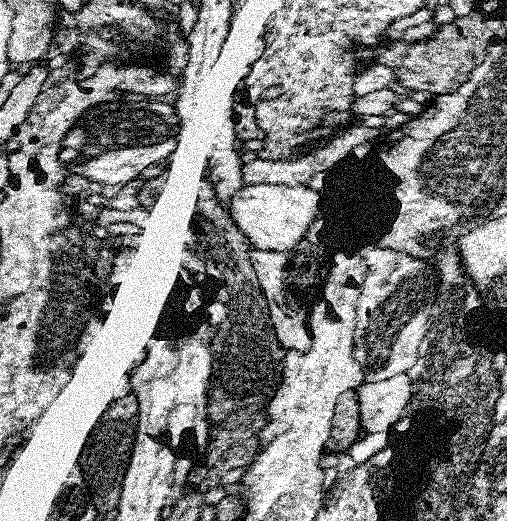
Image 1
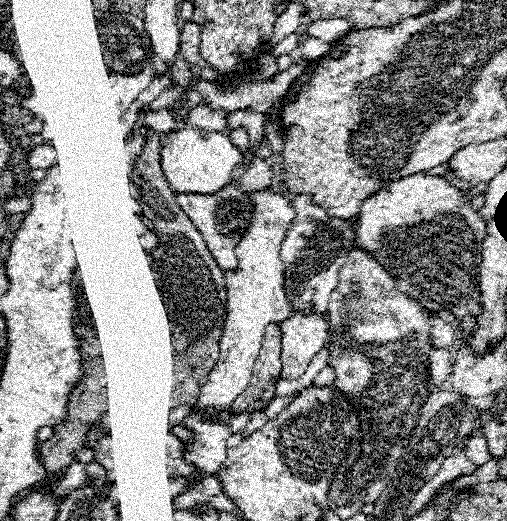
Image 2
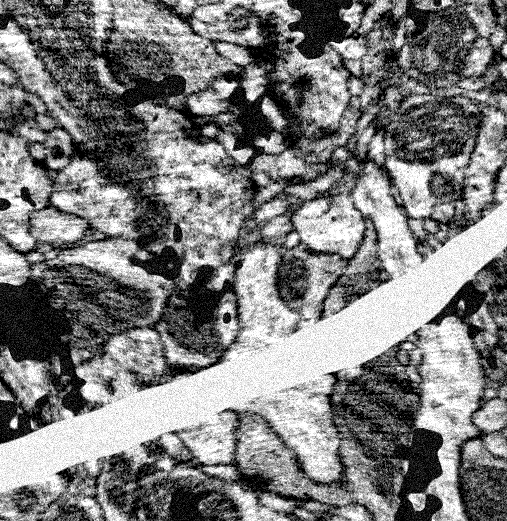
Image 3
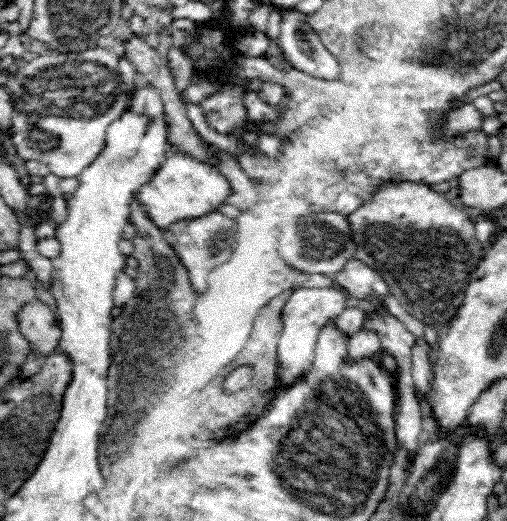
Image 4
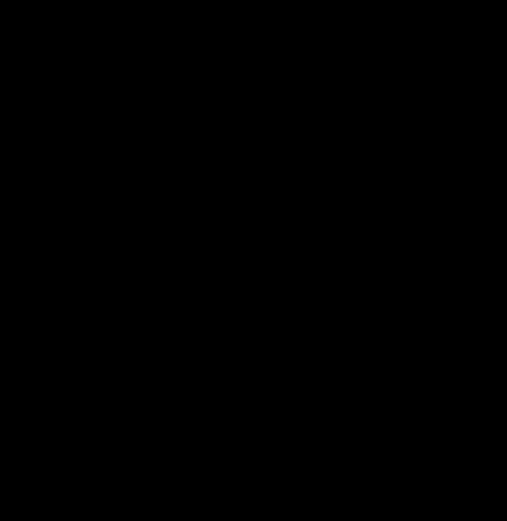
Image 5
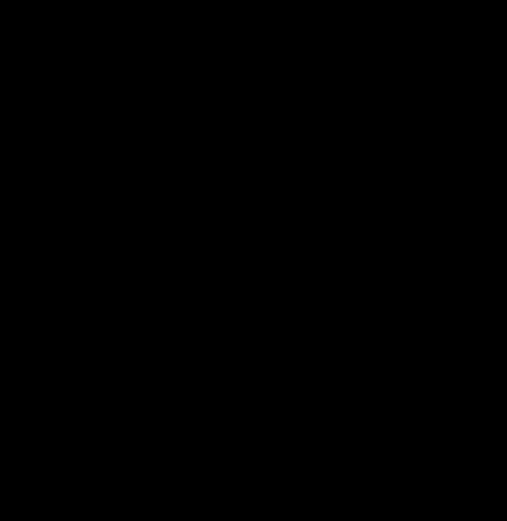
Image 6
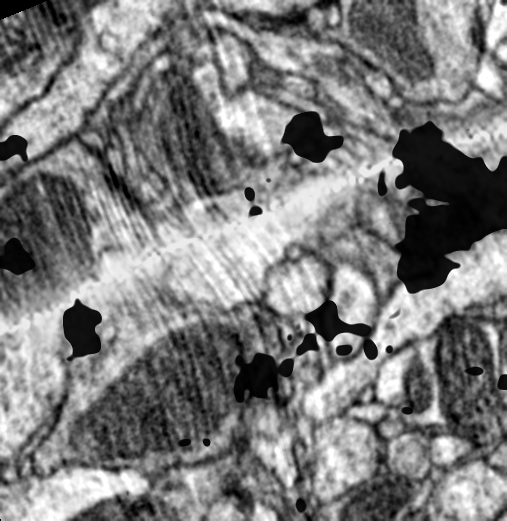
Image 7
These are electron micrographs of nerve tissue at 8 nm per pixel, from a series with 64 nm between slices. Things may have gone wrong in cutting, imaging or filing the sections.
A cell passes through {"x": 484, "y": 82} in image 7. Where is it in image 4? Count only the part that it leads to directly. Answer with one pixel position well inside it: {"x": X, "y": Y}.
{"x": 314, "y": 4}

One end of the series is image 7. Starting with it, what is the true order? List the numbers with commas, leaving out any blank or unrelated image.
7, 4, 3, 2, 1

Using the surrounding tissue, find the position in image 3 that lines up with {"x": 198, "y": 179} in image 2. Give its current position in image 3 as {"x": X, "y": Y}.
{"x": 324, "y": 245}

